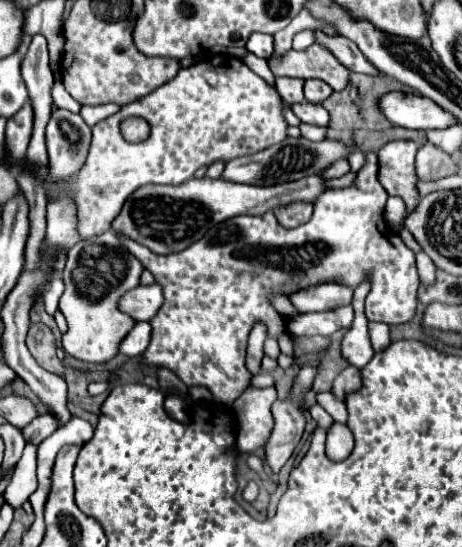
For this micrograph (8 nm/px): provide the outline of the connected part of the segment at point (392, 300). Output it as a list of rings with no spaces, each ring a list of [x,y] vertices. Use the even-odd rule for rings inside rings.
[[[366,154],[366,166],[358,172],[358,178],[356,178],[354,186],[350,186],[350,188],[340,188],[340,190],[330,190],[330,192],[326,192],[324,196],[320,196],[320,198],[318,198],[318,204],[314,204],[314,214],[312,214],[312,218],[310,218],[306,224],[298,226],[298,228],[284,228],[284,226],[280,226],[272,212],[266,212],[264,216],[236,216],[236,218],[230,218],[230,220],[226,220],[226,222],[222,222],[222,224],[210,228],[208,234],[206,234],[202,240],[194,242],[194,244],[188,246],[186,250],[174,252],[174,254],[168,254],[168,256],[154,254],[154,252],[150,252],[146,246],[142,246],[142,244],[138,244],[138,242],[134,242],[134,240],[130,240],[128,236],[124,236],[124,234],[118,232],[118,238],[120,238],[120,242],[124,244],[124,248],[126,248],[130,254],[134,254],[134,256],[142,262],[142,266],[148,268],[148,270],[154,274],[156,282],[158,282],[158,284],[162,286],[162,290],[164,290],[164,304],[162,304],[162,308],[158,310],[158,314],[150,320],[152,338],[150,338],[150,346],[148,346],[148,348],[144,350],[144,354],[142,354],[140,364],[142,364],[142,366],[168,368],[168,370],[172,370],[188,388],[190,388],[190,386],[204,386],[204,388],[208,388],[208,390],[212,392],[212,396],[214,396],[214,400],[216,400],[218,404],[232,406],[232,402],[246,390],[242,382],[246,382],[246,386],[248,386],[248,380],[252,378],[250,372],[248,372],[246,366],[244,366],[244,358],[246,358],[248,334],[250,334],[250,330],[254,328],[254,324],[256,324],[256,322],[262,322],[262,324],[268,326],[268,330],[278,330],[278,332],[268,332],[268,336],[272,336],[272,338],[276,338],[276,340],[278,340],[282,334],[288,334],[286,318],[284,318],[282,314],[278,314],[276,308],[274,308],[272,302],[270,302],[270,296],[272,296],[272,294],[292,296],[294,292],[304,290],[304,288],[308,288],[308,286],[328,284],[328,282],[348,284],[350,288],[356,288],[356,286],[362,284],[362,282],[370,282],[370,292],[368,292],[368,296],[366,296],[366,318],[368,318],[370,322],[402,324],[402,322],[412,320],[412,316],[414,316],[414,312],[416,312],[416,304],[418,304],[418,298],[416,298],[416,296],[418,296],[418,286],[420,286],[420,282],[418,282],[418,272],[416,272],[416,260],[414,260],[414,252],[400,240],[400,236],[398,236],[396,232],[390,230],[385,222],[383,213],[386,206],[386,198],[388,198],[388,194],[386,194],[386,190],[382,188],[382,184],[378,182],[378,156],[376,156],[376,154]]]

